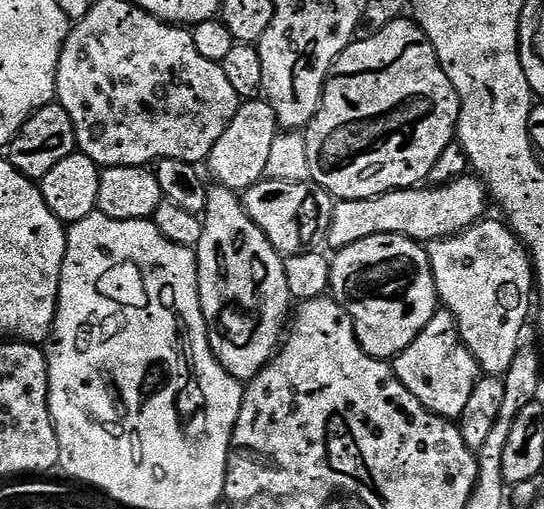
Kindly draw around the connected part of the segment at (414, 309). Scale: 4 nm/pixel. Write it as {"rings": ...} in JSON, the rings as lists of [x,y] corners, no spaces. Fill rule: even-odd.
{"rings":[[[389,233],[370,235],[370,239],[358,239],[358,243],[350,243],[350,247],[339,250],[331,258],[331,263],[331,296],[352,316],[358,343],[372,357],[395,359],[402,350],[410,347],[410,343],[414,343],[414,339],[418,339],[426,323],[430,323],[430,319],[436,314],[438,298],[434,275],[427,248],[419,241]]]}

